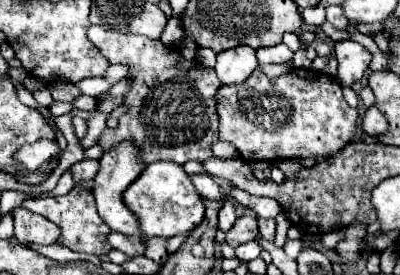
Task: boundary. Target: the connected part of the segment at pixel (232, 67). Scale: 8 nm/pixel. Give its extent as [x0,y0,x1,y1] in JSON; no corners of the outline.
[216,46,258,84]

